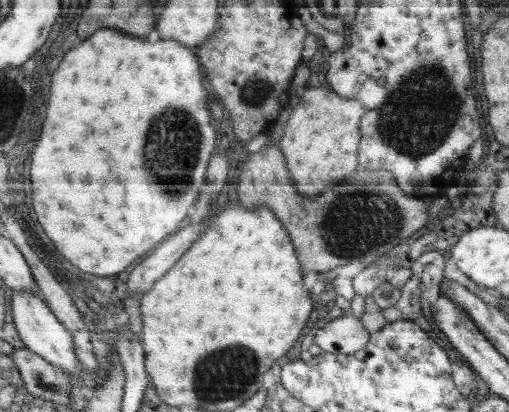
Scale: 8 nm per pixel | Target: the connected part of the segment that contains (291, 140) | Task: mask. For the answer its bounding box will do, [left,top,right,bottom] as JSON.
[279,82,364,199]

